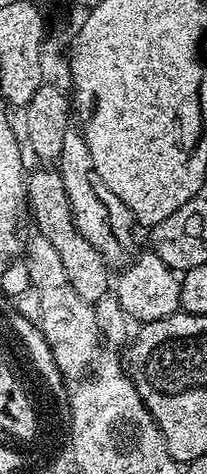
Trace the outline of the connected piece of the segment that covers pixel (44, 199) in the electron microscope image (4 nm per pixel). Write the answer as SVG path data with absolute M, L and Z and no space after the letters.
M40 166L36 173L29 175L26 180L26 204L30 216L36 219L35 227L54 246L58 258L62 258L62 266L66 269L66 278L70 278L70 286L84 299L87 304L95 305L103 295L110 292L109 265L104 263L94 246L86 242L78 230L74 214L70 210L70 198L66 198L66 186L62 186L59 171L48 166Z

